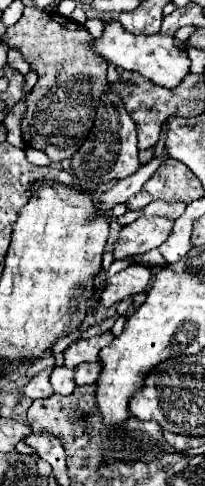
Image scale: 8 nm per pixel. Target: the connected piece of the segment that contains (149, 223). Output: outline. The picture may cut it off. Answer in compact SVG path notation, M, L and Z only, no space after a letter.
M140 216L138 220L122 228L120 238L114 244L114 258L122 260L126 256L158 248L170 236L172 226L174 226L172 218Z

